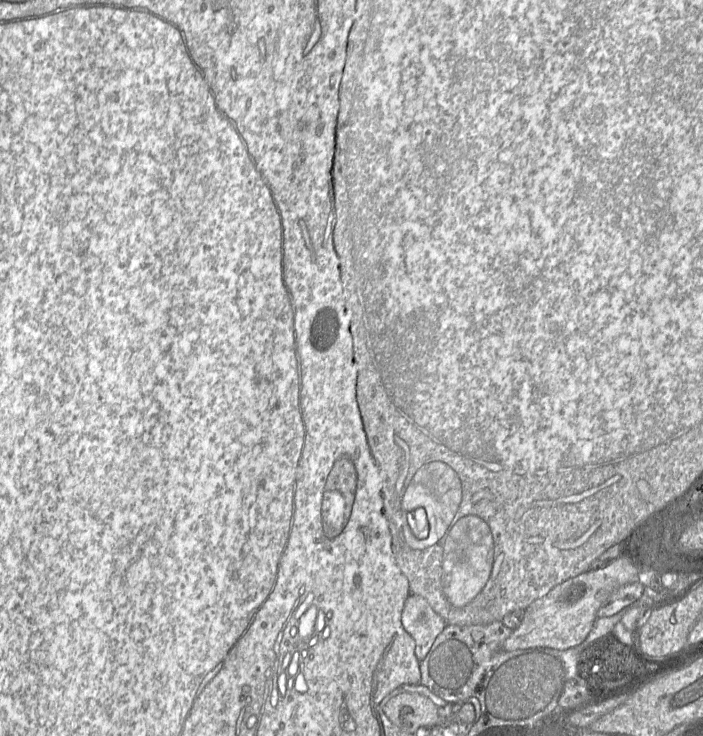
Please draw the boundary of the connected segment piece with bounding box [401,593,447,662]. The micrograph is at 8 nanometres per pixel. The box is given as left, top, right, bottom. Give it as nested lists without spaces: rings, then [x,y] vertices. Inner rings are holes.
[[[412,593],[405,601],[401,622],[415,641],[415,655],[419,662],[426,657],[435,639],[447,625],[425,598]]]

